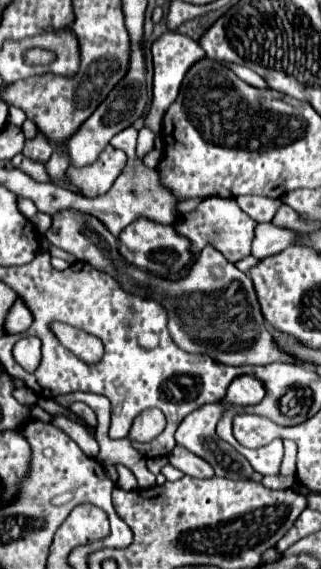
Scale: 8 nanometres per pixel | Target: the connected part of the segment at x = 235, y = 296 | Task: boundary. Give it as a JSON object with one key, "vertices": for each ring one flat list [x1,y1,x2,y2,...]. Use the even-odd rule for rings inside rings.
{"vertices":[[65,211,53,217,53,227,45,233,47,241,63,251,75,255,79,261,93,265,99,271,115,277,123,291,133,295,141,295,145,299,157,299,163,303,169,315,169,335,171,339,189,353,209,355,217,363,225,365,267,365,273,361,297,363,291,355,283,353,265,319,261,317,261,309,257,303,257,295,251,279,239,271,231,261,227,261,213,245,205,245,199,253,197,265,191,267,189,275,177,281,155,277,137,265,129,263,117,247,117,239,91,215,83,215,77,211],[229,287,231,287,231,309,229,309]]}

